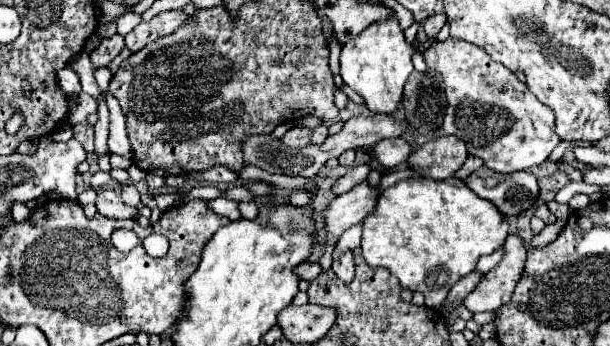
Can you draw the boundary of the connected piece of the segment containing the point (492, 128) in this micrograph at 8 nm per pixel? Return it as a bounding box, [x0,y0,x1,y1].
[425,37,561,173]

